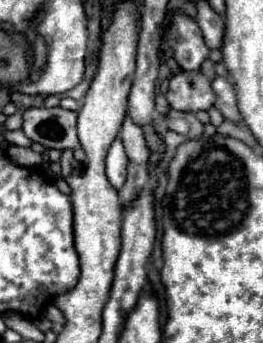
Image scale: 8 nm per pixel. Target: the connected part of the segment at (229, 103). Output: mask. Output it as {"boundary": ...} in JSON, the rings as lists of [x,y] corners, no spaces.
{"boundary":[[[217,77],[213,83],[211,83],[215,95],[217,95],[217,101],[215,101],[215,109],[221,111],[221,115],[231,121],[231,123],[241,123],[241,113],[237,109],[237,93],[235,93],[235,87],[233,83],[229,83],[227,79],[223,77]]]}

